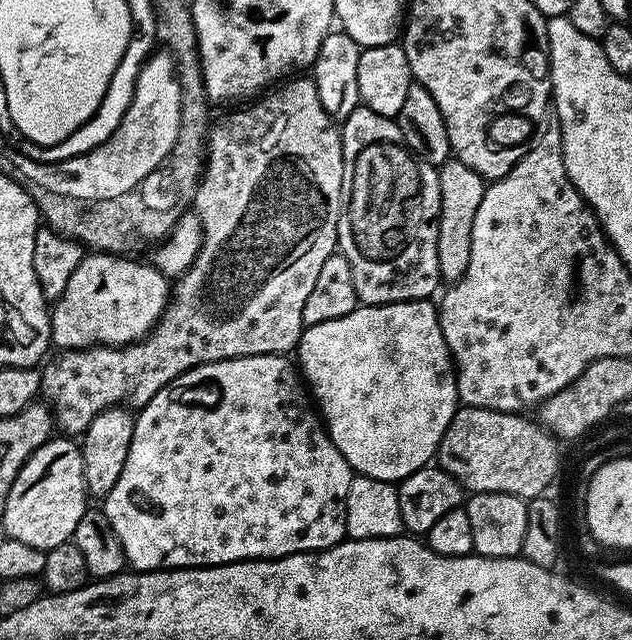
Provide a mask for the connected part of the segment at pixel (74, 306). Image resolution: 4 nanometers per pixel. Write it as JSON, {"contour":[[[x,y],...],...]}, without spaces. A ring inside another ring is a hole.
{"contour":[[[94,252],[93,254],[83,255],[80,266],[76,266],[76,271],[73,272],[72,278],[68,278],[68,286],[64,286],[64,294],[60,294],[60,298],[53,301],[52,307],[50,308],[50,339],[55,349],[121,348],[127,344],[136,343],[137,340],[141,340],[142,337],[154,329],[154,323],[161,318],[163,310],[170,303],[172,284],[159,268],[154,267],[153,263],[146,262],[146,264],[141,264],[140,261],[134,259],[138,258],[127,258],[125,255],[111,254],[109,252]]]}

